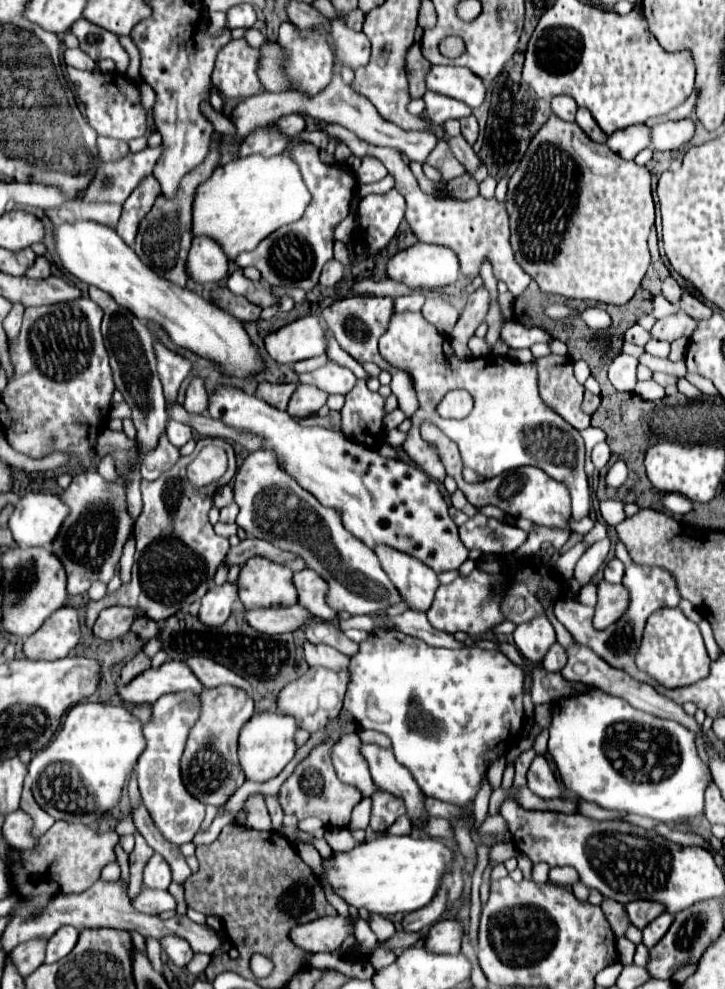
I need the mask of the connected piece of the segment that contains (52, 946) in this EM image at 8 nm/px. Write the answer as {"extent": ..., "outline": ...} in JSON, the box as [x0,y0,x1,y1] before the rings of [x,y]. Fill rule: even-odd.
{"extent":[45,926,79,964],"outline":[[[73,926],[59,928],[51,936],[51,940],[47,944],[47,958],[45,958],[45,962],[51,964],[51,962],[57,962],[57,960],[65,958],[73,950],[73,946],[77,944],[77,936],[79,936],[79,932]]]}

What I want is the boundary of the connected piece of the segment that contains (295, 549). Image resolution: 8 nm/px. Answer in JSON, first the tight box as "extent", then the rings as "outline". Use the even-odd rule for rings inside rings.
{"extent":[233,452,401,614],"outline":[[[251,452],[235,474],[233,492],[235,504],[239,506],[237,526],[253,538],[267,540],[273,546],[303,558],[305,568],[317,572],[327,582],[329,590],[325,600],[337,612],[371,614],[401,602],[397,588],[393,588],[383,572],[377,554],[343,528],[339,510],[321,506],[311,492],[301,488],[297,480],[277,464],[273,452]]]}

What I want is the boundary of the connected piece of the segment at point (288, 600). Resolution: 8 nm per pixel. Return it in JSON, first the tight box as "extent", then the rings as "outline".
{"extent":[237,558,297,610],"outline":[[[251,558],[241,566],[237,578],[239,600],[245,610],[285,608],[297,604],[297,590],[285,566],[265,558]]]}

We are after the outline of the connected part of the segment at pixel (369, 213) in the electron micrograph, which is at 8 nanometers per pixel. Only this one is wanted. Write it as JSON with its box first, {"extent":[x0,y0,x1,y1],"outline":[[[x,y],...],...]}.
{"extent":[359,188,405,256],"outline":[[[393,188],[387,194],[369,194],[359,204],[361,242],[369,246],[369,256],[377,254],[395,236],[399,222],[405,216],[405,200]]]}

